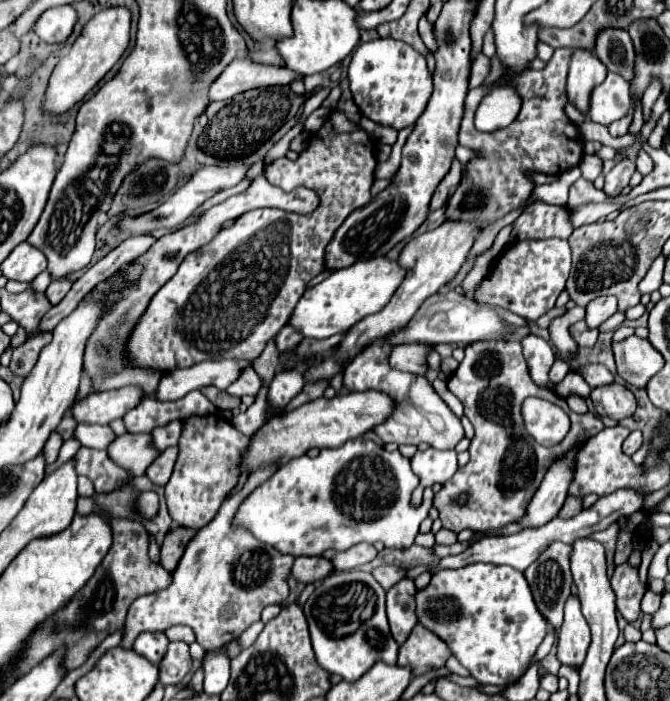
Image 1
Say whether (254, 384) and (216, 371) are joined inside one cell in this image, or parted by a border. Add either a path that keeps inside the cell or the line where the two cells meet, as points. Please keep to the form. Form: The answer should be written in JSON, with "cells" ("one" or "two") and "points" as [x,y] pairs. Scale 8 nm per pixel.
{"cells":"two","points":[[225,391],[236,380],[240,370],[253,365]]}

